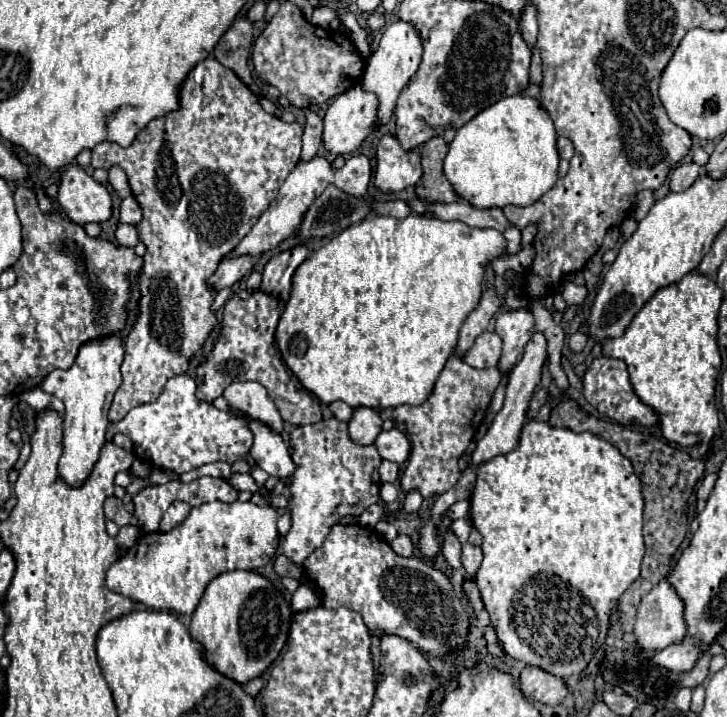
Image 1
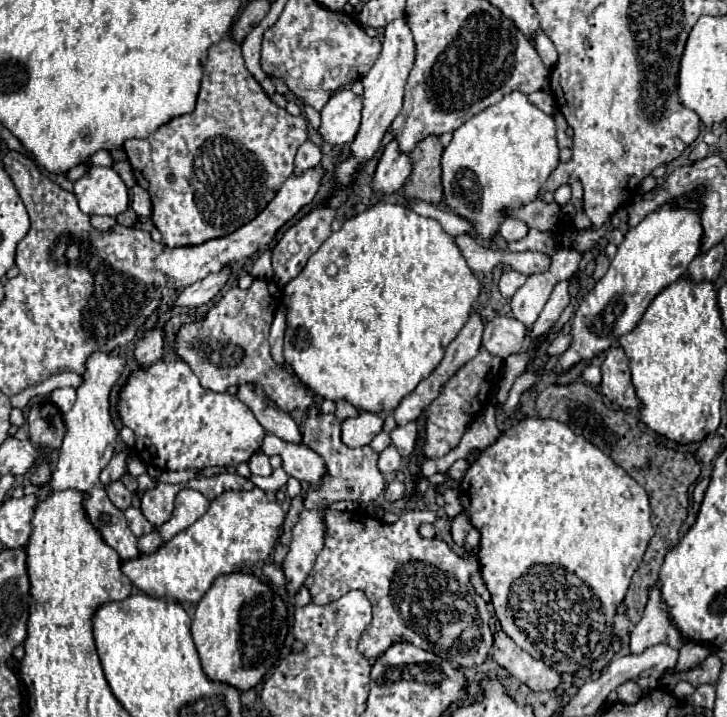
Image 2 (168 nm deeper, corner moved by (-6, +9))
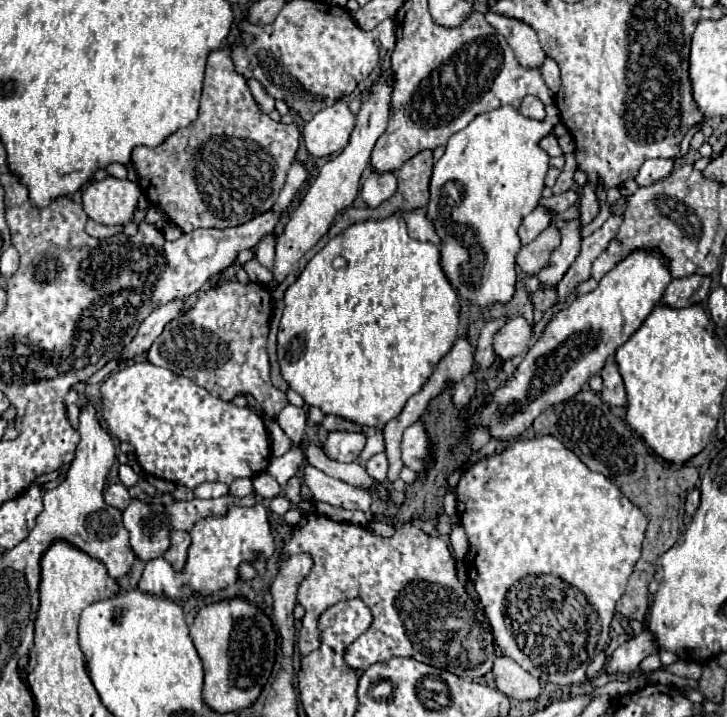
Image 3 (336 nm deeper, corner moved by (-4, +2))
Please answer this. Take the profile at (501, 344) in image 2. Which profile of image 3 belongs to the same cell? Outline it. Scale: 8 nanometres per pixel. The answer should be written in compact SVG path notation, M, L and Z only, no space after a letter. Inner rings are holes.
M514 317L494 335L494 351L504 361L518 357L528 349L530 337L532 337L532 325L524 317Z

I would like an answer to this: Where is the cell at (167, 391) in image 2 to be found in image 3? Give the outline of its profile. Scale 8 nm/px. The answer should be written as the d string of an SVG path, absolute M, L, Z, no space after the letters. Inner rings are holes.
M148 361L132 363L116 373L110 373L110 377L100 385L100 393L102 417L108 425L108 431L134 447L136 459L148 475L196 489L198 485L212 481L230 485L240 477L252 479L264 473L270 463L270 437L262 417L248 407L236 407L234 403L218 399L216 395L188 381L184 375L176 375Z

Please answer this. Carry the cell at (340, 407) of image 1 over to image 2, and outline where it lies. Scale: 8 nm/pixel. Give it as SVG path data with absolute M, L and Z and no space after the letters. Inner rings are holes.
M338 400L336 402L336 418L340 420L346 420L346 418L352 418L352 416L358 416L360 410L356 406L352 406L348 400Z

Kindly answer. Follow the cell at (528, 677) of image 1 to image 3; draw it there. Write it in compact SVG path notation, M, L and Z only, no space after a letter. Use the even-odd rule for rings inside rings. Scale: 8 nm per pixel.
M496 657L494 659L494 681L496 689L508 695L510 699L536 699L542 693L542 687L536 677L532 677L528 671L524 671L516 661L510 657Z

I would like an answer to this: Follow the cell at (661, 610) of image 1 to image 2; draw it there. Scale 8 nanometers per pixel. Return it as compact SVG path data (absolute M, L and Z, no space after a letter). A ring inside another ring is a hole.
M652 588L642 620L630 634L630 650L632 654L640 654L642 650L662 642L670 642L670 646L682 648L686 638L670 618L670 606L664 602L662 592L658 588Z

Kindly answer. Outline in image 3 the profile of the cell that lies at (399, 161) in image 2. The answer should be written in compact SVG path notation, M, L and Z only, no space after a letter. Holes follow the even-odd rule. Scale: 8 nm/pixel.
M370 173L370 177L364 181L360 189L360 197L368 207L378 207L386 199L390 199L396 193L396 177L394 173L384 173L378 177L378 173Z

